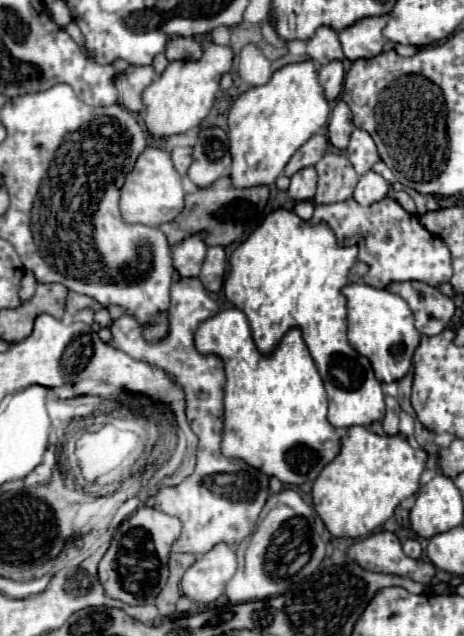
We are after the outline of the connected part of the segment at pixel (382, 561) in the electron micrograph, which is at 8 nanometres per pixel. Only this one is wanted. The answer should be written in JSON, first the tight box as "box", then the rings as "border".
{"box":[348,531,436,585],"border":[[[380,531],[364,537],[348,549],[348,555],[368,571],[408,577],[424,585],[428,585],[436,573],[432,563],[404,555],[398,537],[390,531]]]}

